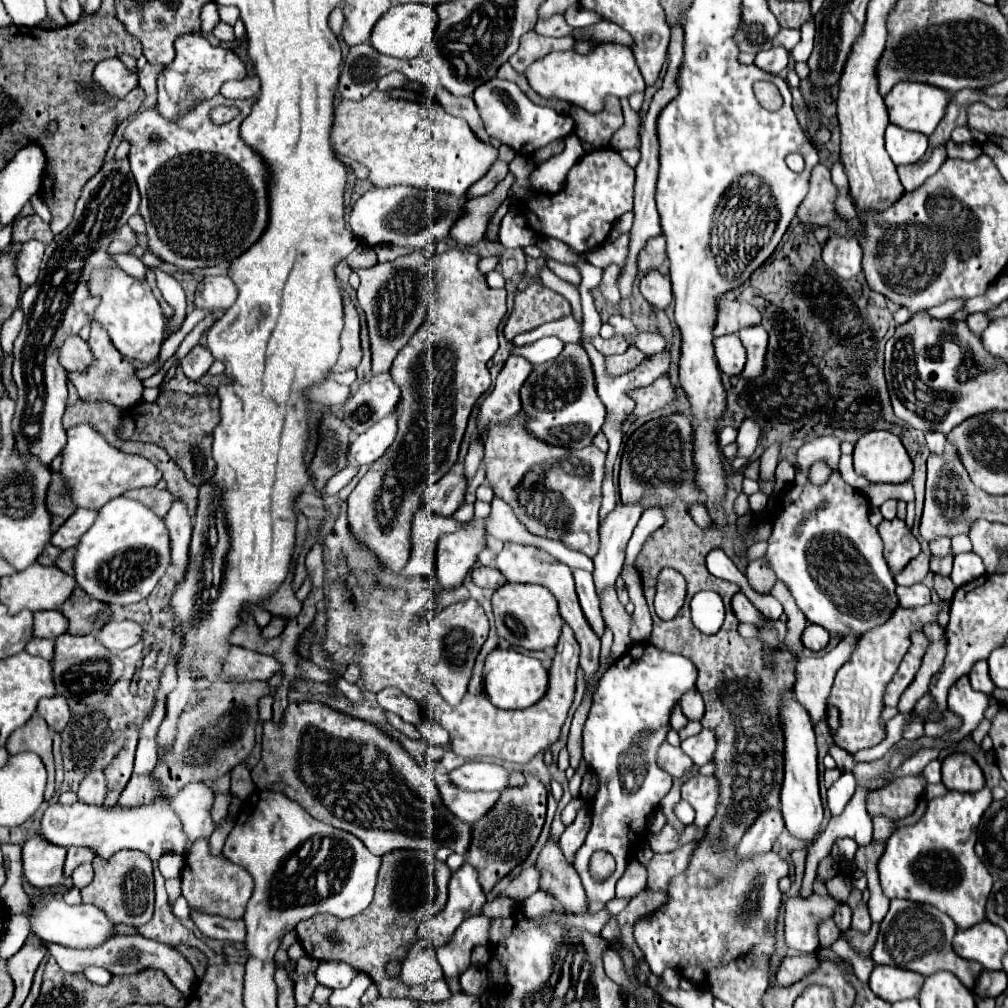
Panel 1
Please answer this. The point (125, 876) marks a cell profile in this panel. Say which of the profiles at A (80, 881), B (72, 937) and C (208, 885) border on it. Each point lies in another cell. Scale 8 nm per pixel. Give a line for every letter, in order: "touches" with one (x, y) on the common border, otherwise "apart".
A: touches (93, 876)
B: touches (101, 911)
C: apart

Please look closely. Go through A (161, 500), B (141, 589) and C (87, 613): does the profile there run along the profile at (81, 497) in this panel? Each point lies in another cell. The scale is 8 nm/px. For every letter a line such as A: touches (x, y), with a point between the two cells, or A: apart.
A: touches (139, 487)
B: touches (109, 500)
C: apart

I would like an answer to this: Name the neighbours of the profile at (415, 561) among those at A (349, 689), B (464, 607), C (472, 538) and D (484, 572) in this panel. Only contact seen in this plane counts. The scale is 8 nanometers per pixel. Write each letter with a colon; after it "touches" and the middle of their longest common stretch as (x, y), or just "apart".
A: apart
B: apart
C: touches (437, 546)
D: apart

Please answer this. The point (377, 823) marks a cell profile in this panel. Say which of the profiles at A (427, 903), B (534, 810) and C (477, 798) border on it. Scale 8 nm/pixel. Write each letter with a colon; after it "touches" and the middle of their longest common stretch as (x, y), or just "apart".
A: touches (408, 849)
B: touches (470, 840)
C: touches (453, 812)

